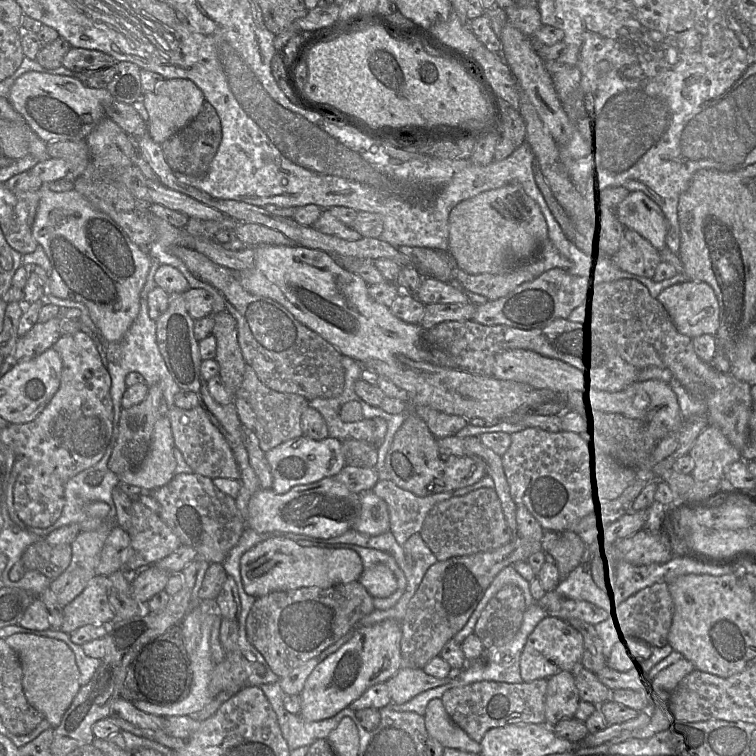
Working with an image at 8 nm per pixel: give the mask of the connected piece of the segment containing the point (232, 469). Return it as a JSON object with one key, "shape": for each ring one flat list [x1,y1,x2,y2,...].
{"shape":[[173,405,168,408,167,416,171,423,174,445,194,473,211,479,238,480,239,467,229,443,219,429,211,423,206,411,200,405,190,410]]}

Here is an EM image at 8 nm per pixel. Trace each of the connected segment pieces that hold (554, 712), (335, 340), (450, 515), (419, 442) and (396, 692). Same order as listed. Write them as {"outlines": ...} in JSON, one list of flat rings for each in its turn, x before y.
{"outlines":[[[560,671,548,679,531,682,473,682,447,690,441,700,453,722,477,742,489,729,508,723,536,723,553,727,560,720,573,717,580,701,574,674,570,671]],[[259,245,255,248,253,266,236,273,242,287,251,294,271,298,281,304,298,321,334,345,342,355,361,364,369,360,386,361,396,355,404,355,418,362,432,362,421,325,399,319,389,307,374,301,368,293,367,282,342,268,329,253,299,245]],[[482,488,436,504,427,514,419,534,439,562,491,551,513,540,494,488]],[[412,412,396,432,385,457,386,479,416,496,425,497,471,486,486,475,480,461,446,455,440,451,437,440,426,422]],[[401,667,385,683,388,686,392,703,403,704,428,689,444,685,449,677,436,678,418,667]]]}

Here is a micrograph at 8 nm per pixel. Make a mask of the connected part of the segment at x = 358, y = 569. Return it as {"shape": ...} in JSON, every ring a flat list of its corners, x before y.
{"shape":[[282,535,272,536,245,552,240,559,244,590,256,598,299,588,330,588,360,579,364,571,359,554,350,549,305,547]]}

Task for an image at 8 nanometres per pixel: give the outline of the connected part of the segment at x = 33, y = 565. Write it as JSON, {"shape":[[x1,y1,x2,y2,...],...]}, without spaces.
{"shape":[[43,537,29,545,9,572,11,581,20,580,25,571,38,571,48,579,57,578,71,562,71,544,50,545]]}

